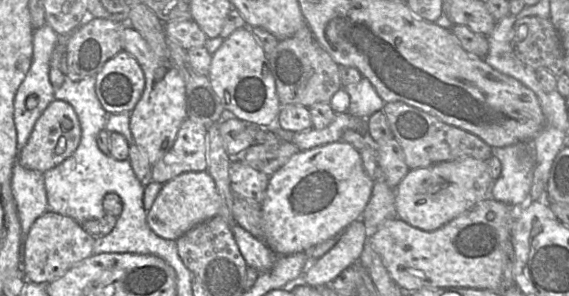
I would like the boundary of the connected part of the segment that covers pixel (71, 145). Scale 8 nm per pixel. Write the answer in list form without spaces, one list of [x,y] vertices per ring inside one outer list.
[[[54,99],[36,121],[19,155],[21,166],[44,173],[70,157],[81,140],[81,126],[74,108],[64,100]]]

